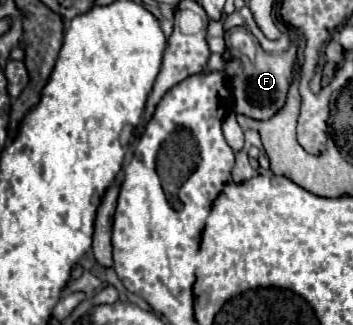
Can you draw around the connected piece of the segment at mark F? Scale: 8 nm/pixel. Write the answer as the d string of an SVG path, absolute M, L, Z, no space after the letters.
M288 48L282 54L266 54L264 50L256 50L256 56L242 58L244 72L232 78L232 92L234 92L234 112L244 114L254 120L268 120L272 118L286 100L286 92L292 80L294 64L296 64L296 48Z

